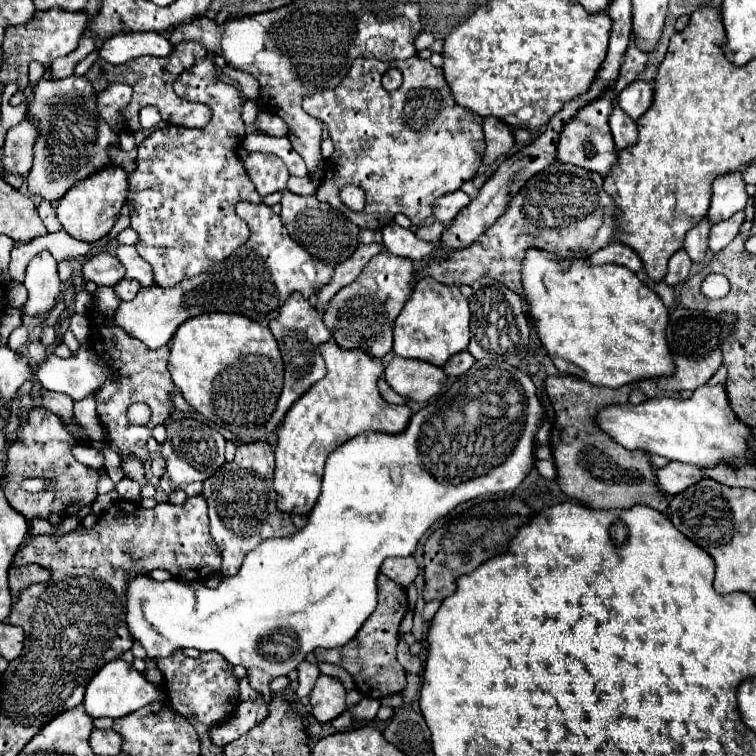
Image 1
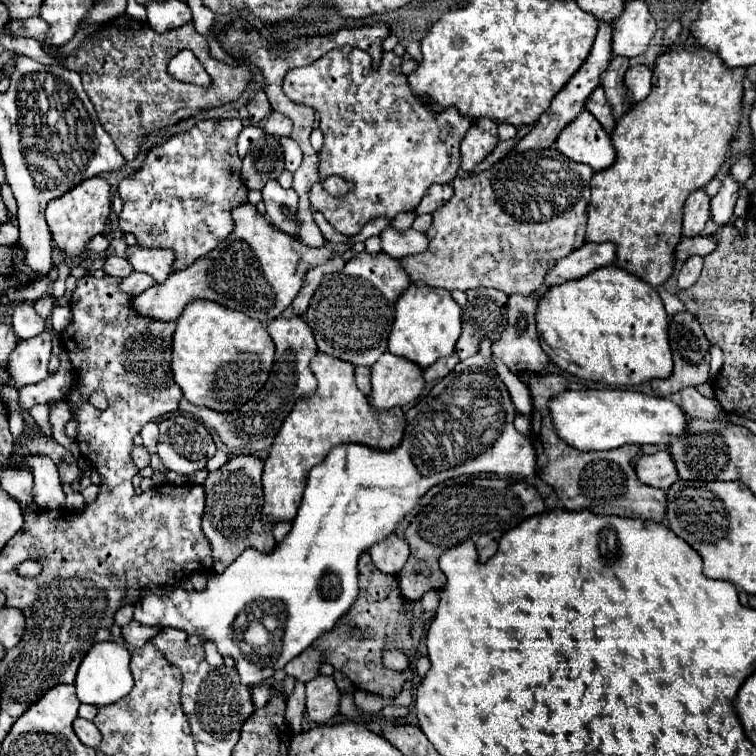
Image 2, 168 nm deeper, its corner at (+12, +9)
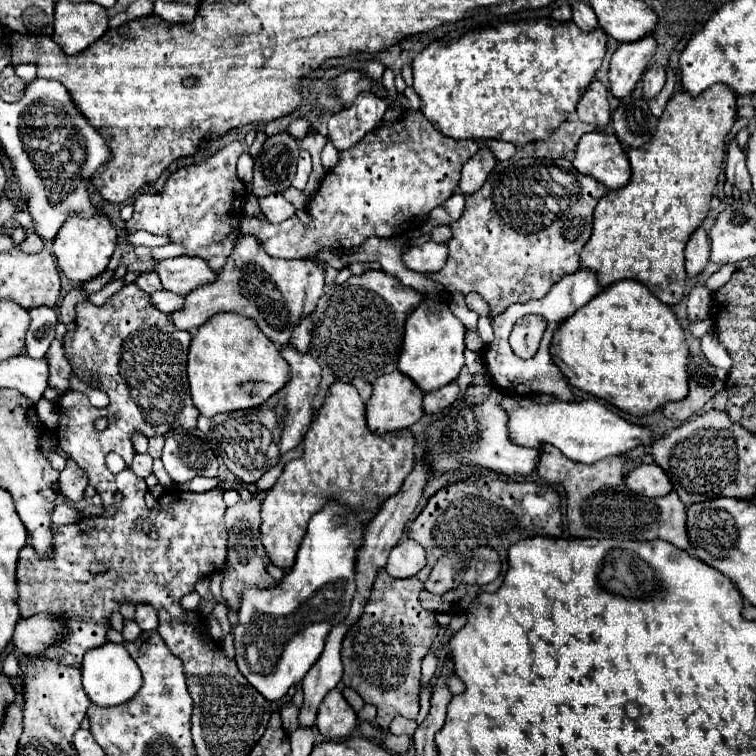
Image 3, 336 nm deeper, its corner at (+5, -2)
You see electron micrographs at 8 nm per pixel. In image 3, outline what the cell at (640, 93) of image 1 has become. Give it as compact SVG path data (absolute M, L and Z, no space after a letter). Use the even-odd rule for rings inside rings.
M659 64L647 68L643 76L643 98L653 100L661 92L663 84L665 84L665 68Z

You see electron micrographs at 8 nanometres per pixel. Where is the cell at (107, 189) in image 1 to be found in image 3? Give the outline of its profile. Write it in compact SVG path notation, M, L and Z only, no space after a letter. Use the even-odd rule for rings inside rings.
M95 208L95 214L91 218L73 214L71 218L67 218L63 222L63 226L59 228L59 232L53 240L53 256L57 258L59 270L69 280L81 284L81 282L87 282L87 280L99 276L101 272L105 272L109 258L115 250L115 244L117 244L117 232L115 232L113 224L109 222L109 216L101 208Z

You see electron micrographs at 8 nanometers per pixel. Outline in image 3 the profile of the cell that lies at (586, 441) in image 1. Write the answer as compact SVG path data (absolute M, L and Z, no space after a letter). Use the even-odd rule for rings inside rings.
M543 444L537 466L539 478L553 486L561 486L567 496L567 522L569 532L575 538L621 538L621 540L655 540L661 538L673 546L687 548L685 532L685 504L677 492L669 492L663 498L647 498L631 492L625 486L627 456L609 456L597 464L581 464L563 456L555 446Z

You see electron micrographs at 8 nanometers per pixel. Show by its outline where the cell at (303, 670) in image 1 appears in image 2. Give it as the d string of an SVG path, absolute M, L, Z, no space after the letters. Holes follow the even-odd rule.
M298 681L294 687L292 697L288 699L286 705L286 721L292 729L292 733L302 733L302 723L304 723L304 711L306 711L306 697L304 697L304 685Z

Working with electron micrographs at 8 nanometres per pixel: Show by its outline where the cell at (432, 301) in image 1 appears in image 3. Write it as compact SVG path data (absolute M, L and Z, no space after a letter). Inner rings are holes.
M425 298L405 322L405 338L403 350L397 362L397 368L409 376L423 392L431 392L455 380L465 364L463 350L465 350L465 326L461 320L451 312L447 302L435 302Z

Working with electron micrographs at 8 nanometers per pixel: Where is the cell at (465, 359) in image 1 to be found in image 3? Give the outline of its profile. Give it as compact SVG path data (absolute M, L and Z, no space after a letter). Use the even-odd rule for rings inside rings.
M451 382L439 390L433 390L433 392L427 392L425 394L425 400L423 400L423 408L425 412L433 414L433 412L441 412L445 408L449 408L459 396L459 386L457 382Z

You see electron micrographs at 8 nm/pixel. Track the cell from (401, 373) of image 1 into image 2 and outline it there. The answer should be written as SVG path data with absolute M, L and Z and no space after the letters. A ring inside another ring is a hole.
M384 353L372 365L372 393L368 397L374 409L392 409L402 407L420 397L424 389L422 369L406 361L404 357L396 357L392 353Z

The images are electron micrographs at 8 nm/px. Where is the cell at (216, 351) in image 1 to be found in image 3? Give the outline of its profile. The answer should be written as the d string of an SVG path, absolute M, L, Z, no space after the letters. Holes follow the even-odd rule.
M233 312L211 316L195 334L189 346L187 360L189 388L195 408L211 418L221 412L247 410L263 404L273 396L289 376L289 364L253 320Z

